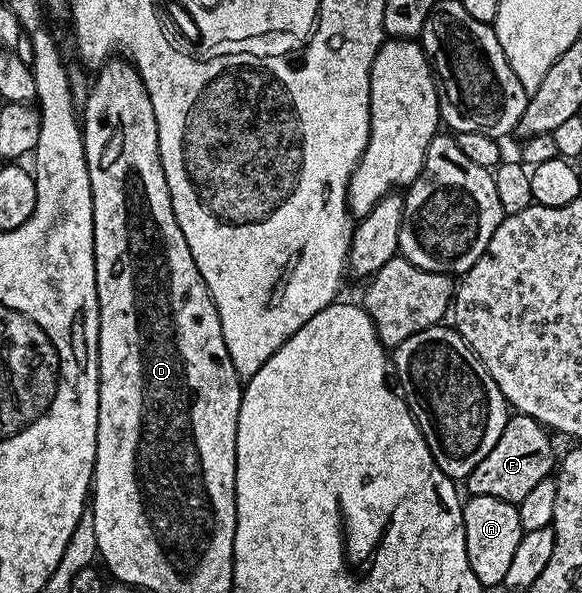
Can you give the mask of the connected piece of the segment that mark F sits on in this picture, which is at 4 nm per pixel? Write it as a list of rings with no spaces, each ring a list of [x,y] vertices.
[[[519,414],[509,415],[502,430],[502,438],[494,442],[494,450],[490,450],[490,454],[486,454],[486,458],[482,458],[482,462],[478,462],[478,466],[474,466],[474,470],[468,475],[467,491],[474,496],[502,498],[506,502],[519,505],[520,500],[526,498],[526,494],[530,494],[534,486],[538,486],[538,482],[553,475],[558,452],[556,456],[551,438],[553,439],[549,429],[534,418]]]

